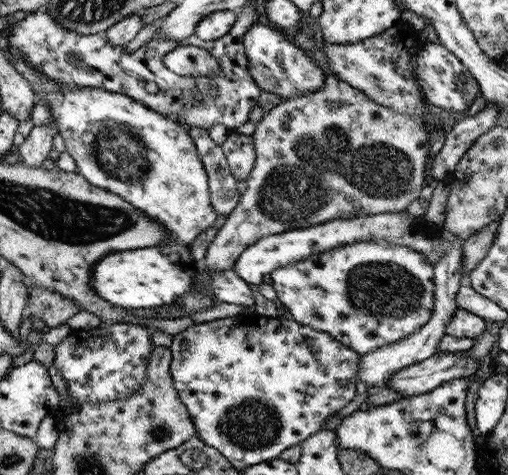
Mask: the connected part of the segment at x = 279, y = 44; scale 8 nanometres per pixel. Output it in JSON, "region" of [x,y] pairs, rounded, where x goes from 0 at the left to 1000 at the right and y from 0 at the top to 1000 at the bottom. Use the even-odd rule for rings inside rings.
{"region":[[[494,51],[478,72],[476,91],[484,118],[484,141],[492,162],[518,194],[551,202],[553,213],[596,202],[628,185],[642,158],[596,105],[581,97],[565,67],[543,67],[514,55]]]}

